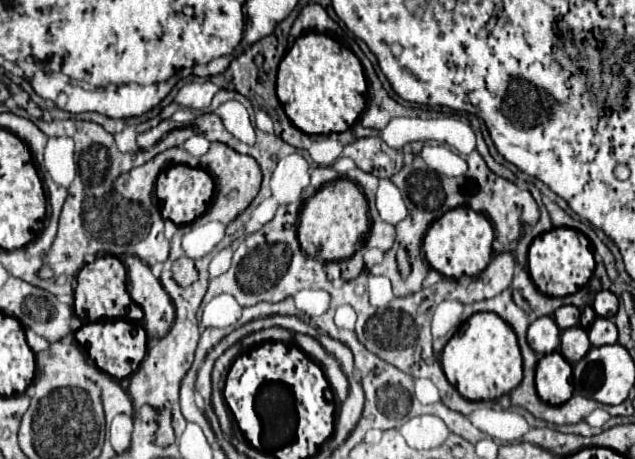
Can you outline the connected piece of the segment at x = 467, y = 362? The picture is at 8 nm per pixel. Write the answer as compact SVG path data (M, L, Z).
M493 312L473 314L447 342L441 354L441 366L449 384L465 400L497 400L509 394L523 378L523 362L517 336L507 322Z

